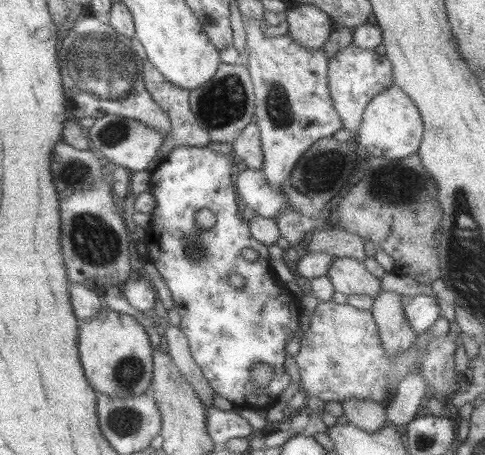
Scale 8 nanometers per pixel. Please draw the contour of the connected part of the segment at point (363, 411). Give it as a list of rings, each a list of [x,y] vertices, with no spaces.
[[[348,397],[340,403],[347,422],[362,431],[374,432],[387,424],[384,403],[356,397]]]

